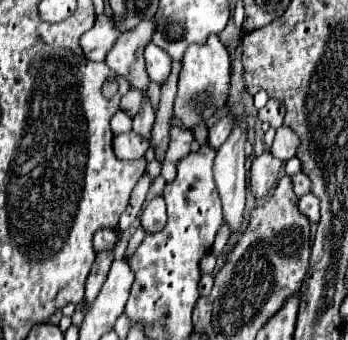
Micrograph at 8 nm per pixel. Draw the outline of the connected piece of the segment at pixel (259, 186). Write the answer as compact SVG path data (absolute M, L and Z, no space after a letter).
M266 151L252 161L250 191L252 191L252 195L258 201L262 201L270 193L270 189L276 185L278 173L280 173L280 165L282 165L282 161L276 159L276 157L272 157Z

